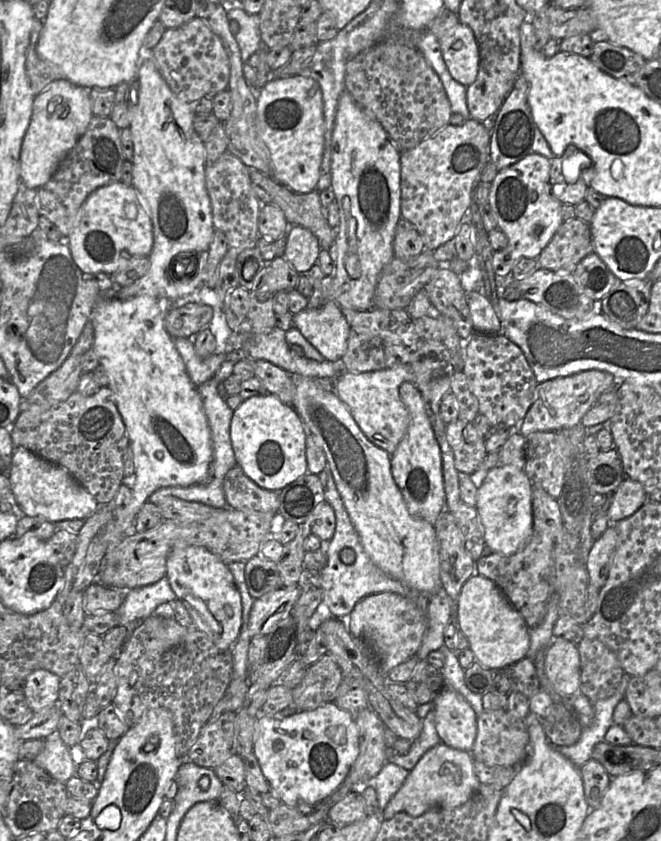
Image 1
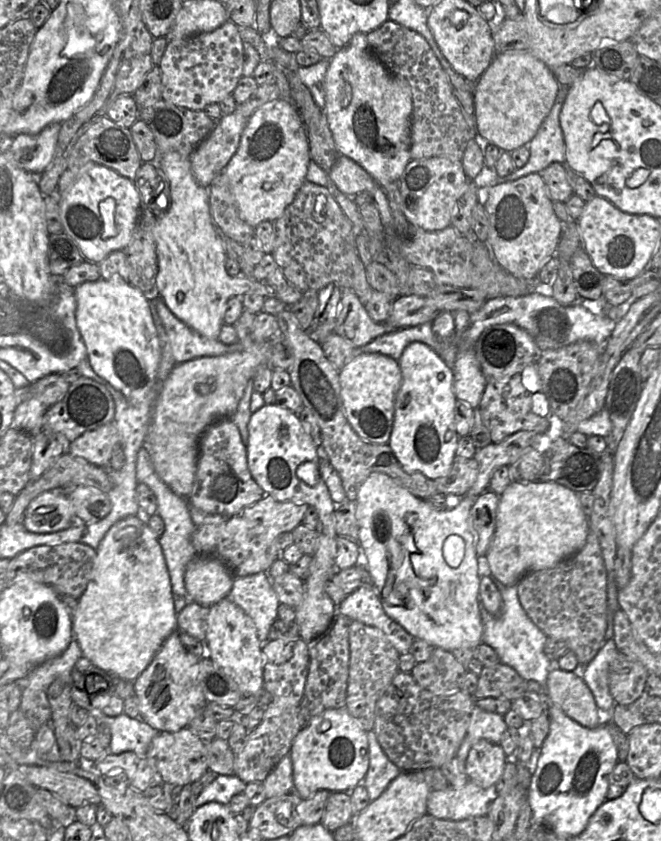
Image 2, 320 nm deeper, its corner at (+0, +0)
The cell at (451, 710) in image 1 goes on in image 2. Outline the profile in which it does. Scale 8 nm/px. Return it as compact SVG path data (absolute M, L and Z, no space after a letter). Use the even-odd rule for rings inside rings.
M479 739L470 748L465 761L469 781L482 789L489 789L501 778L507 756L499 744Z

